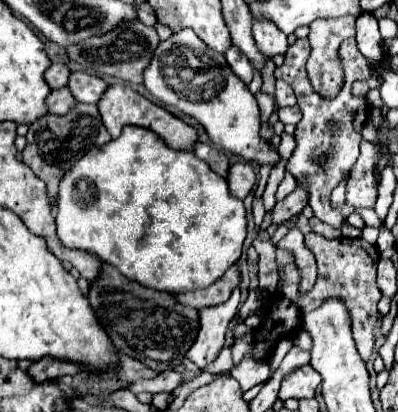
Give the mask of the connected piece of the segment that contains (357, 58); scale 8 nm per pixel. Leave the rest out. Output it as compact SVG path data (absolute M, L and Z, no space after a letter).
M298 39L294 45L290 45L284 65L274 71L276 79L284 79L286 83L292 85L296 97L298 97L298 107L302 111L302 119L296 125L296 149L286 165L286 169L296 177L296 181L302 181L302 185L308 185L310 189L310 207L314 215L340 229L346 223L346 217L342 217L340 211L334 211L330 205L330 193L332 189L340 183L344 171L350 171L354 161L358 159L358 147L360 147L360 129L366 123L366 113L368 113L368 103L366 97L354 97L350 93L350 87L356 79L368 79L372 75L372 65L362 57L362 53L356 47L354 39L346 39L338 55L344 63L344 87L334 99L324 99L318 95L308 79L306 73L306 61L310 55L310 43L306 39Z

